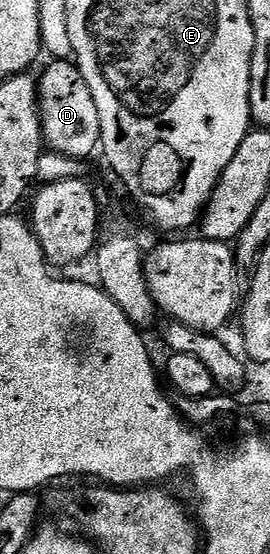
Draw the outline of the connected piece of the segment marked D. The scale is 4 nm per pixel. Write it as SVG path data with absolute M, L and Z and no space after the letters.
M55 60L44 72L39 84L39 120L43 123L43 140L48 151L64 154L65 157L90 159L90 154L100 149L101 116L97 116L97 100L93 100L93 92L89 92L89 84L85 84L85 76L81 76L79 67L71 60Z

